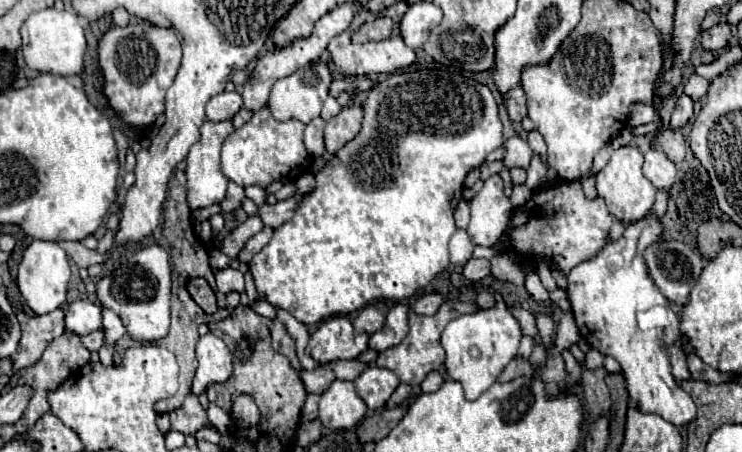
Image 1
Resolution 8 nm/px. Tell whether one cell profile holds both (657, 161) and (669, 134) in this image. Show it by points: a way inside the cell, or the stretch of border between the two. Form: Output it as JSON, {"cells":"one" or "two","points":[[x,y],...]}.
{"cells":"two","points":[[652,147],[657,148],[658,150],[662,150],[662,152],[666,153],[667,157],[670,158],[670,160],[674,164],[677,165]]}

